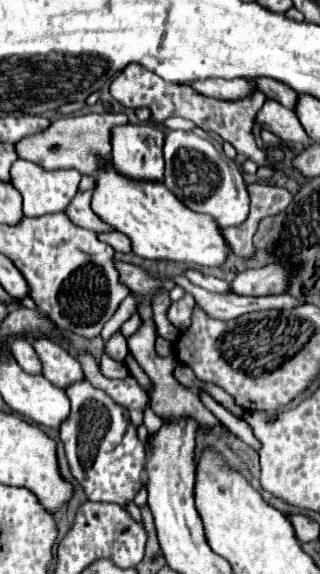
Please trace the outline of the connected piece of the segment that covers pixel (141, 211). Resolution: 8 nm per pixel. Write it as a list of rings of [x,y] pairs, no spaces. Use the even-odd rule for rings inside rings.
[[[112,168],[100,170],[92,210],[118,232],[124,232],[132,240],[132,252],[140,258],[220,268],[230,256],[220,224],[208,214],[196,214],[186,208],[164,184],[134,182]]]

